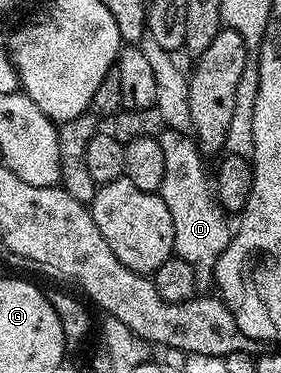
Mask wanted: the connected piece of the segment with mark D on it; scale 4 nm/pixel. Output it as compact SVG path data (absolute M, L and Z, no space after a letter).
M166 128L158 137L166 158L166 172L160 197L171 213L175 230L173 250L176 258L187 262L195 272L198 292L208 292L214 284L214 270L219 257L229 247L231 227L225 223L226 214L218 205L210 180L205 173L204 156L197 147L196 140L188 133Z

